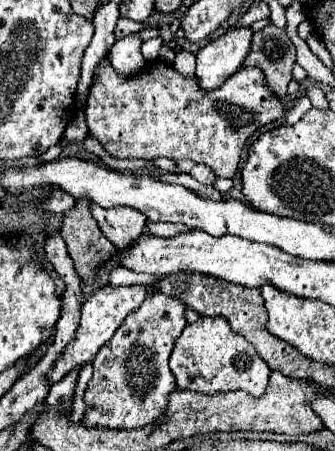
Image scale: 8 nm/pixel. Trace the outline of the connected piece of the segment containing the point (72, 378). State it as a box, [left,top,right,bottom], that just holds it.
[47,366,81,408]

